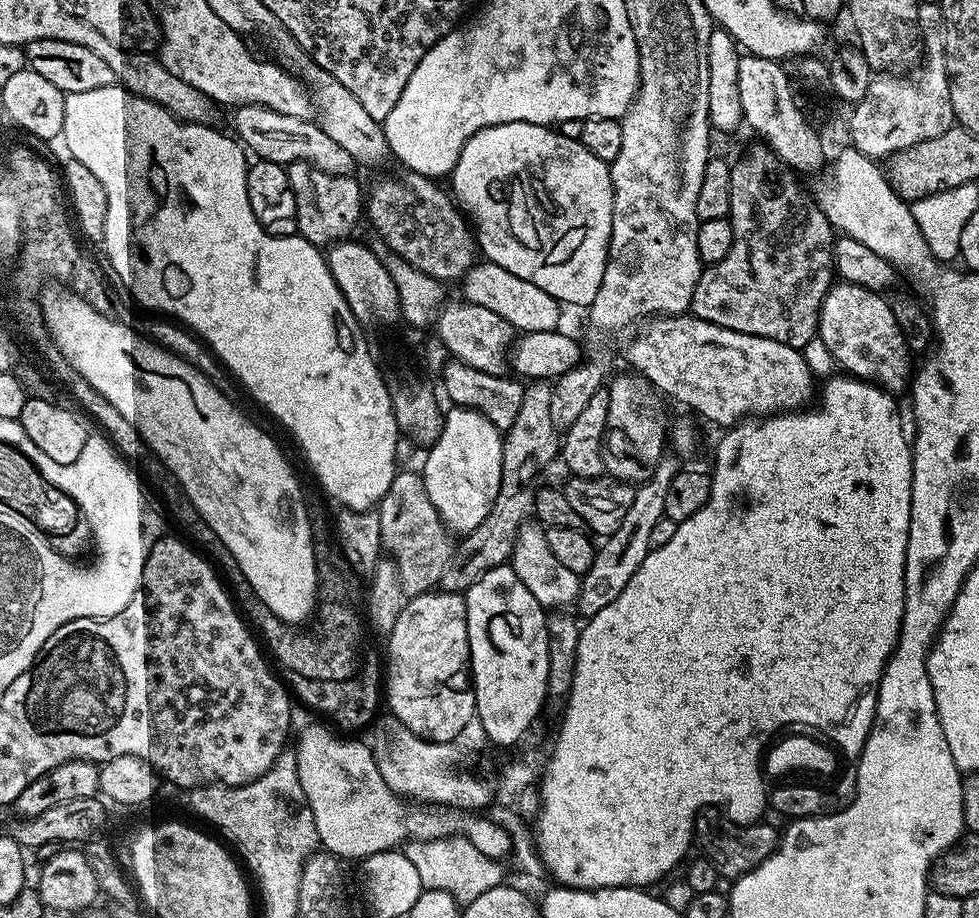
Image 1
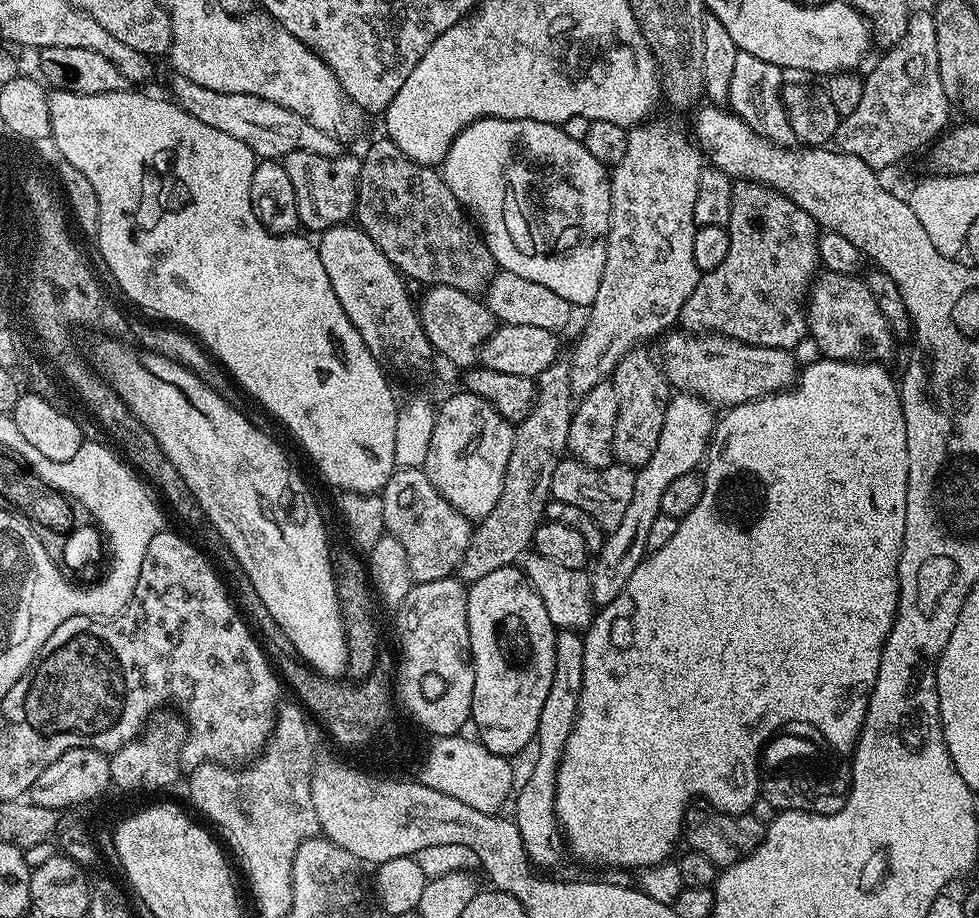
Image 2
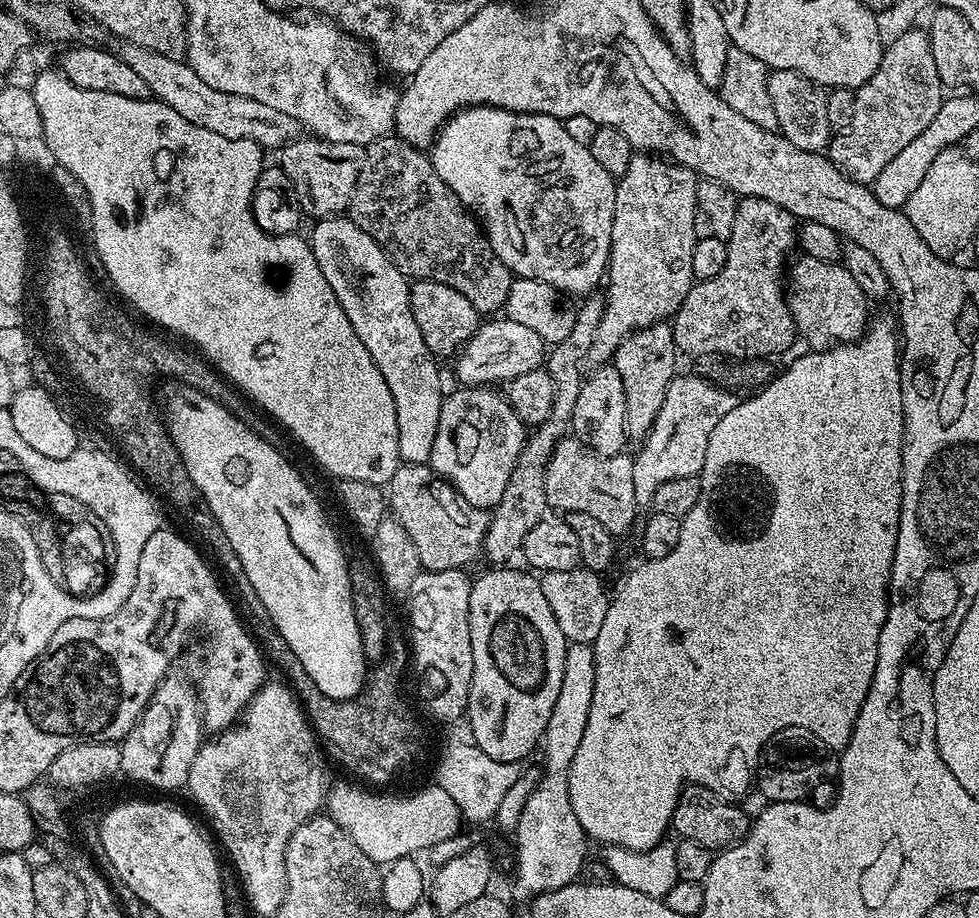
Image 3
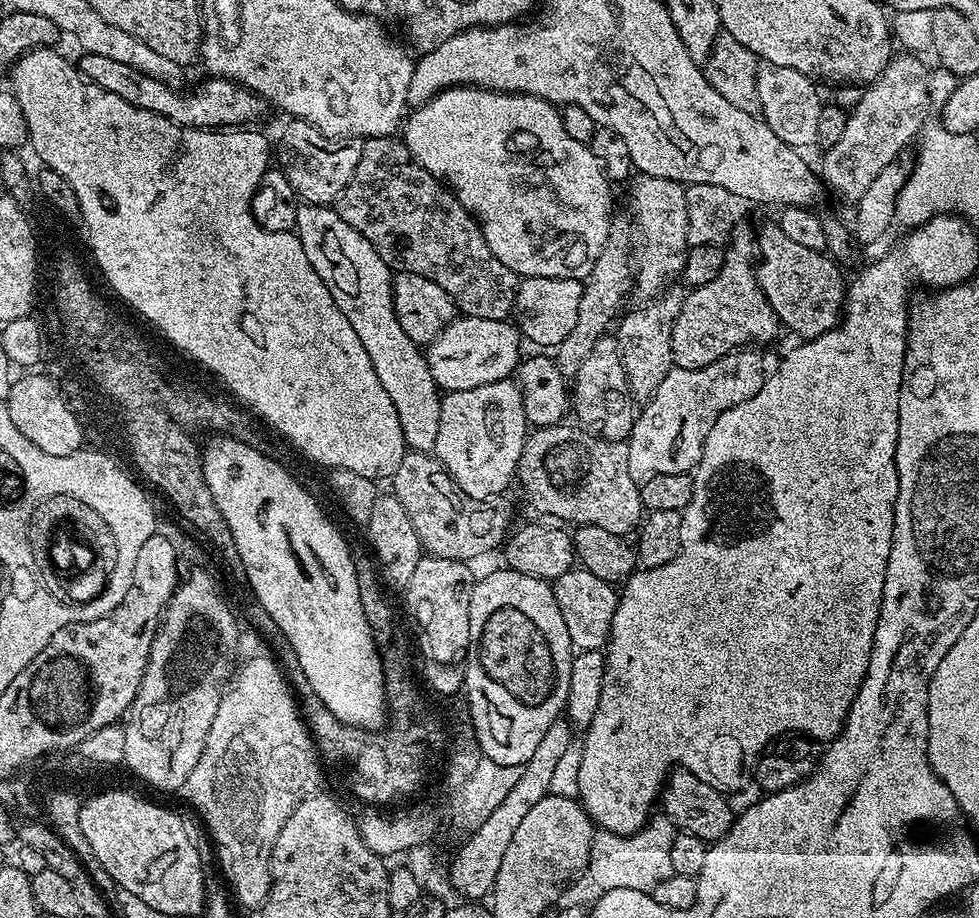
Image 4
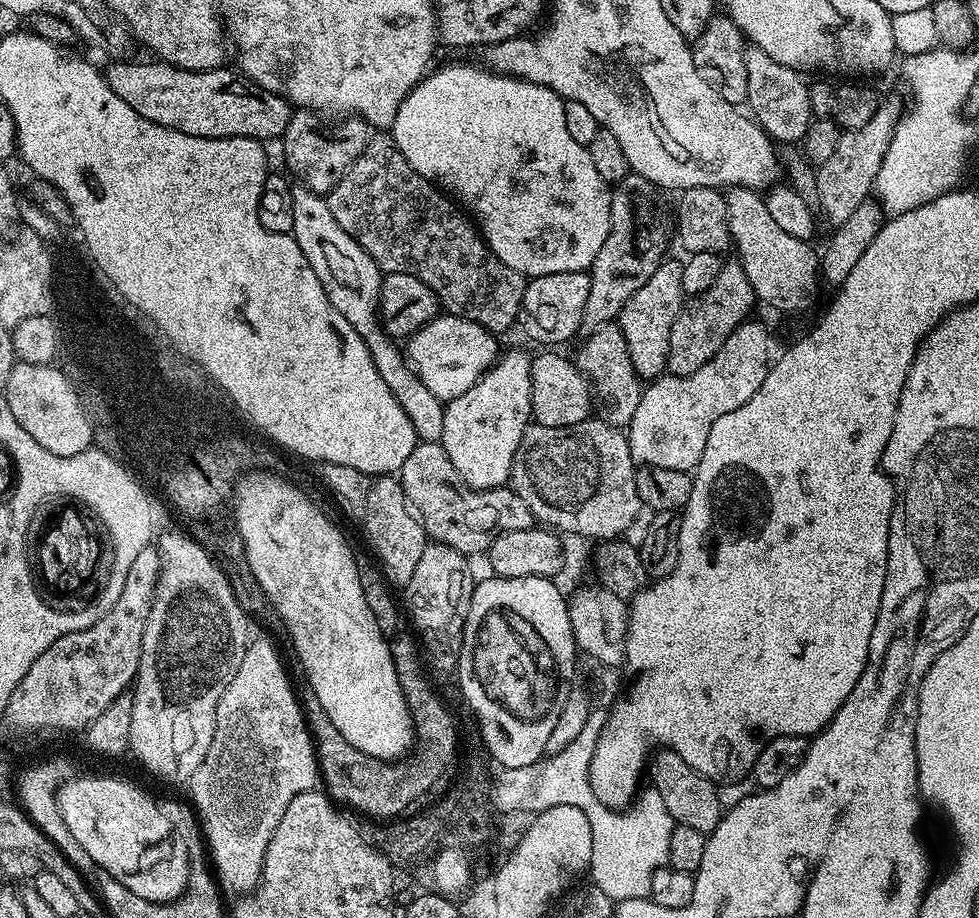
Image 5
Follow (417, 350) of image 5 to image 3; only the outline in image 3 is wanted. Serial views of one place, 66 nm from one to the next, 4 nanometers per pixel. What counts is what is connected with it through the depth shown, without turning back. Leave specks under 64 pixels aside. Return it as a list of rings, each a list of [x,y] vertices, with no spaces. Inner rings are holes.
[[[492,318],[489,322],[481,323],[476,332],[465,342],[463,348],[455,353],[456,376],[459,383],[464,386],[496,386],[501,382],[507,382],[518,378],[518,374],[527,374],[530,370],[541,367],[546,360],[546,345],[544,339],[534,330],[522,326],[518,322],[507,318]]]

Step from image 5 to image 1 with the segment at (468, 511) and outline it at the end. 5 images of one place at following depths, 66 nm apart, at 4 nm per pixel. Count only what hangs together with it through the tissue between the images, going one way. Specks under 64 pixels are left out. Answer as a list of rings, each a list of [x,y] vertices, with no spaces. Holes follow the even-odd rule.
[[[397,471],[390,490],[380,499],[378,511],[382,526],[380,543],[383,551],[396,562],[405,597],[433,591],[452,557],[454,536],[442,522],[438,510],[434,510],[434,502],[430,502],[430,494],[426,494],[423,475],[419,471]]]

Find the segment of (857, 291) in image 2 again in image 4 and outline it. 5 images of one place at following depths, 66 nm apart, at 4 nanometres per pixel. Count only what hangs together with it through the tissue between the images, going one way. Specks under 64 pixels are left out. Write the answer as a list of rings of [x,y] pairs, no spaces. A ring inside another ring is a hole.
[[[772,222],[758,232],[756,277],[765,298],[783,327],[797,331],[805,340],[816,340],[840,323],[846,312],[845,273],[831,256],[809,250],[782,234],[779,223]]]

